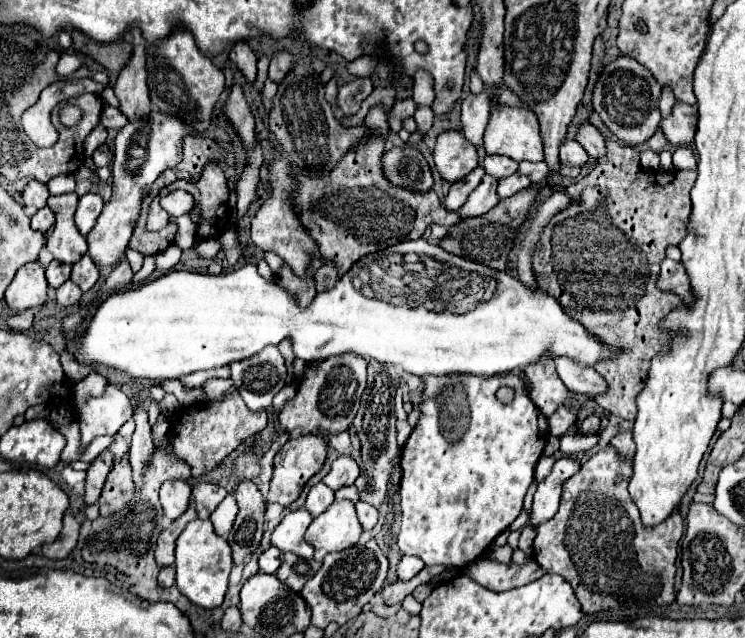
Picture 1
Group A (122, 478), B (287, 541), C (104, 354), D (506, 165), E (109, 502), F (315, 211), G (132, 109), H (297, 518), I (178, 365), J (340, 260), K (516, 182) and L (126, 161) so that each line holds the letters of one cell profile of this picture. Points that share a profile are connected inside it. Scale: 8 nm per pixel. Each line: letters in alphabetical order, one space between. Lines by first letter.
A E
B H
C I
D
F J
G
K
L

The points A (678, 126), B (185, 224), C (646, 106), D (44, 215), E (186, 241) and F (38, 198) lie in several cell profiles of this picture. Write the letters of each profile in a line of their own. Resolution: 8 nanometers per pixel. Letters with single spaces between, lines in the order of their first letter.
A
B E
C
D
F

